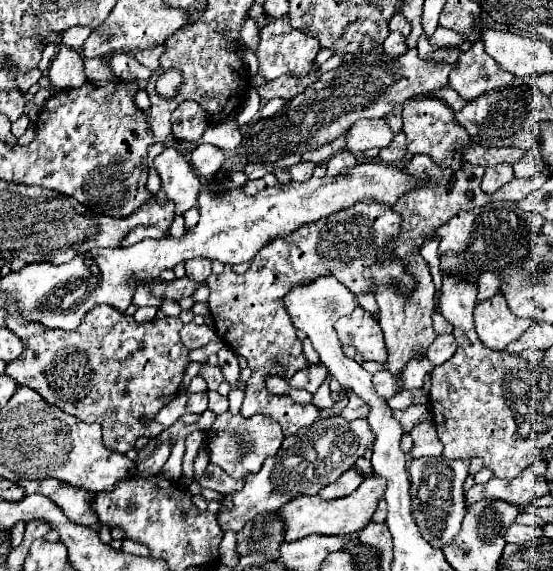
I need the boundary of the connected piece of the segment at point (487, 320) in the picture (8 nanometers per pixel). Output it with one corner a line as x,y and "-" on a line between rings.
501,293
493,295
491,299
485,299
475,305
475,329
481,339
481,343
487,349
501,351
511,341
519,339
533,321
515,317

